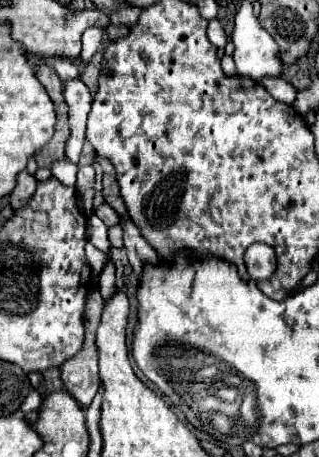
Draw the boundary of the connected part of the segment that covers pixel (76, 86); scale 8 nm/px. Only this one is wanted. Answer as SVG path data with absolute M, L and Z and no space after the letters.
M71 79L63 83L63 97L69 107L69 127L71 135L65 145L65 157L71 163L79 161L83 143L85 143L85 125L87 125L87 115L91 111L91 93L87 85L81 79Z

